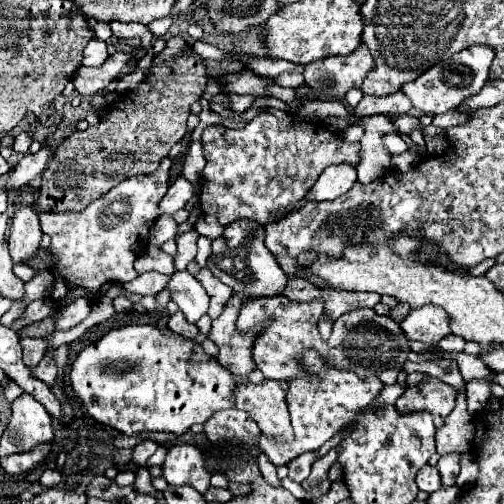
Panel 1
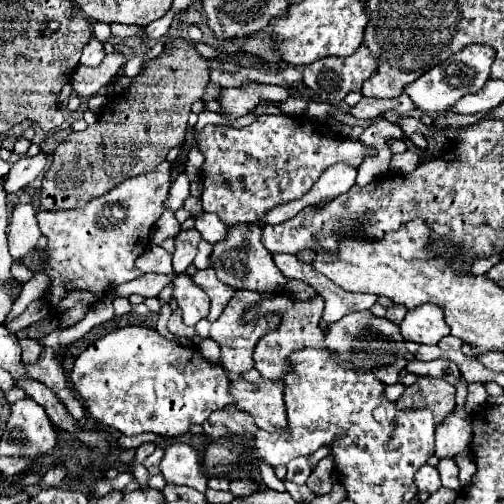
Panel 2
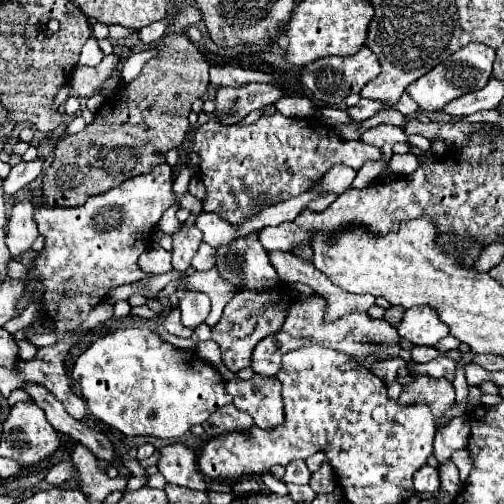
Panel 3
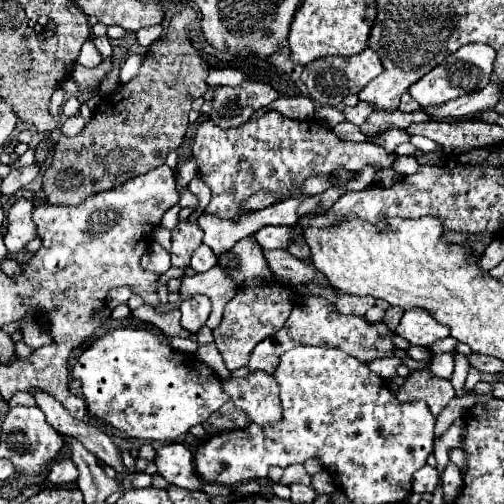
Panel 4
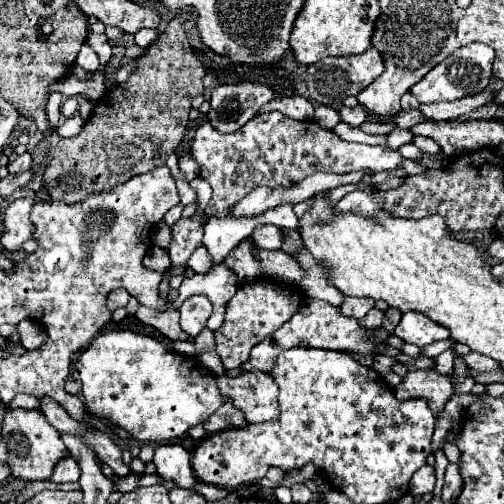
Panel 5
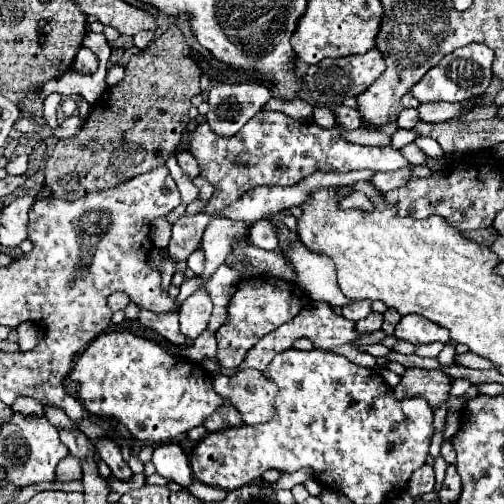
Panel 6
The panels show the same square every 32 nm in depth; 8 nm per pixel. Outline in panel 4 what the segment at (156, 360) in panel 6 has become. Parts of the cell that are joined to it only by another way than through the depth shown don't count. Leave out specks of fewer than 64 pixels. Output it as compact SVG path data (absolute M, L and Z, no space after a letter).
M122 328L96 338L92 346L80 354L76 366L72 368L72 378L80 380L86 406L96 418L112 424L132 438L174 440L192 426L206 422L212 412L230 400L230 396L222 390L222 380L214 374L214 370L202 362L194 362L194 358L194 354L178 352L172 346L162 344L160 338L150 330Z

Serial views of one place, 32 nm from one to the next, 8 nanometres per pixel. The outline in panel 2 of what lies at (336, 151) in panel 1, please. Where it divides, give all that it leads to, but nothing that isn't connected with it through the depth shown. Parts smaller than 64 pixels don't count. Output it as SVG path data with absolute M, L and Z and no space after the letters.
M260 114L250 126L204 126L198 136L198 146L204 154L202 166L202 210L216 214L224 224L258 222L266 212L302 198L320 174L338 162L360 166L368 150L360 142L330 134L326 126L290 116Z

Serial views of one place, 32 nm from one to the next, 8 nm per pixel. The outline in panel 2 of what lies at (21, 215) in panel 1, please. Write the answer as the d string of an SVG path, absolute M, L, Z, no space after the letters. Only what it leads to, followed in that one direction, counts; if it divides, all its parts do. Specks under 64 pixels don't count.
M20 204L12 212L10 230L8 230L8 246L10 256L20 262L26 254L36 250L36 244L40 240L40 228L36 220L36 210L32 204Z

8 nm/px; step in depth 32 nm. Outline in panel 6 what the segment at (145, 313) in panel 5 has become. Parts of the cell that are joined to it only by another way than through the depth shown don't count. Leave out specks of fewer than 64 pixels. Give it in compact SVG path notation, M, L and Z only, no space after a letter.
M140 310L138 320L156 330L160 336L164 336L166 340L170 340L172 344L186 344L188 338L180 332L180 324L178 324L178 312L166 312L166 314L156 314L156 312L148 312L148 310Z

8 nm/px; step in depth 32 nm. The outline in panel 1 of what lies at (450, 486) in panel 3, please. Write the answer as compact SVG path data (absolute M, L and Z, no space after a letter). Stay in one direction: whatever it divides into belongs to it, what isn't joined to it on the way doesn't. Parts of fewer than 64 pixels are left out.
M450 452L450 454L440 456L436 468L440 470L440 476L442 476L442 484L444 486L456 484L456 476L460 472L460 458L462 458L460 452Z

